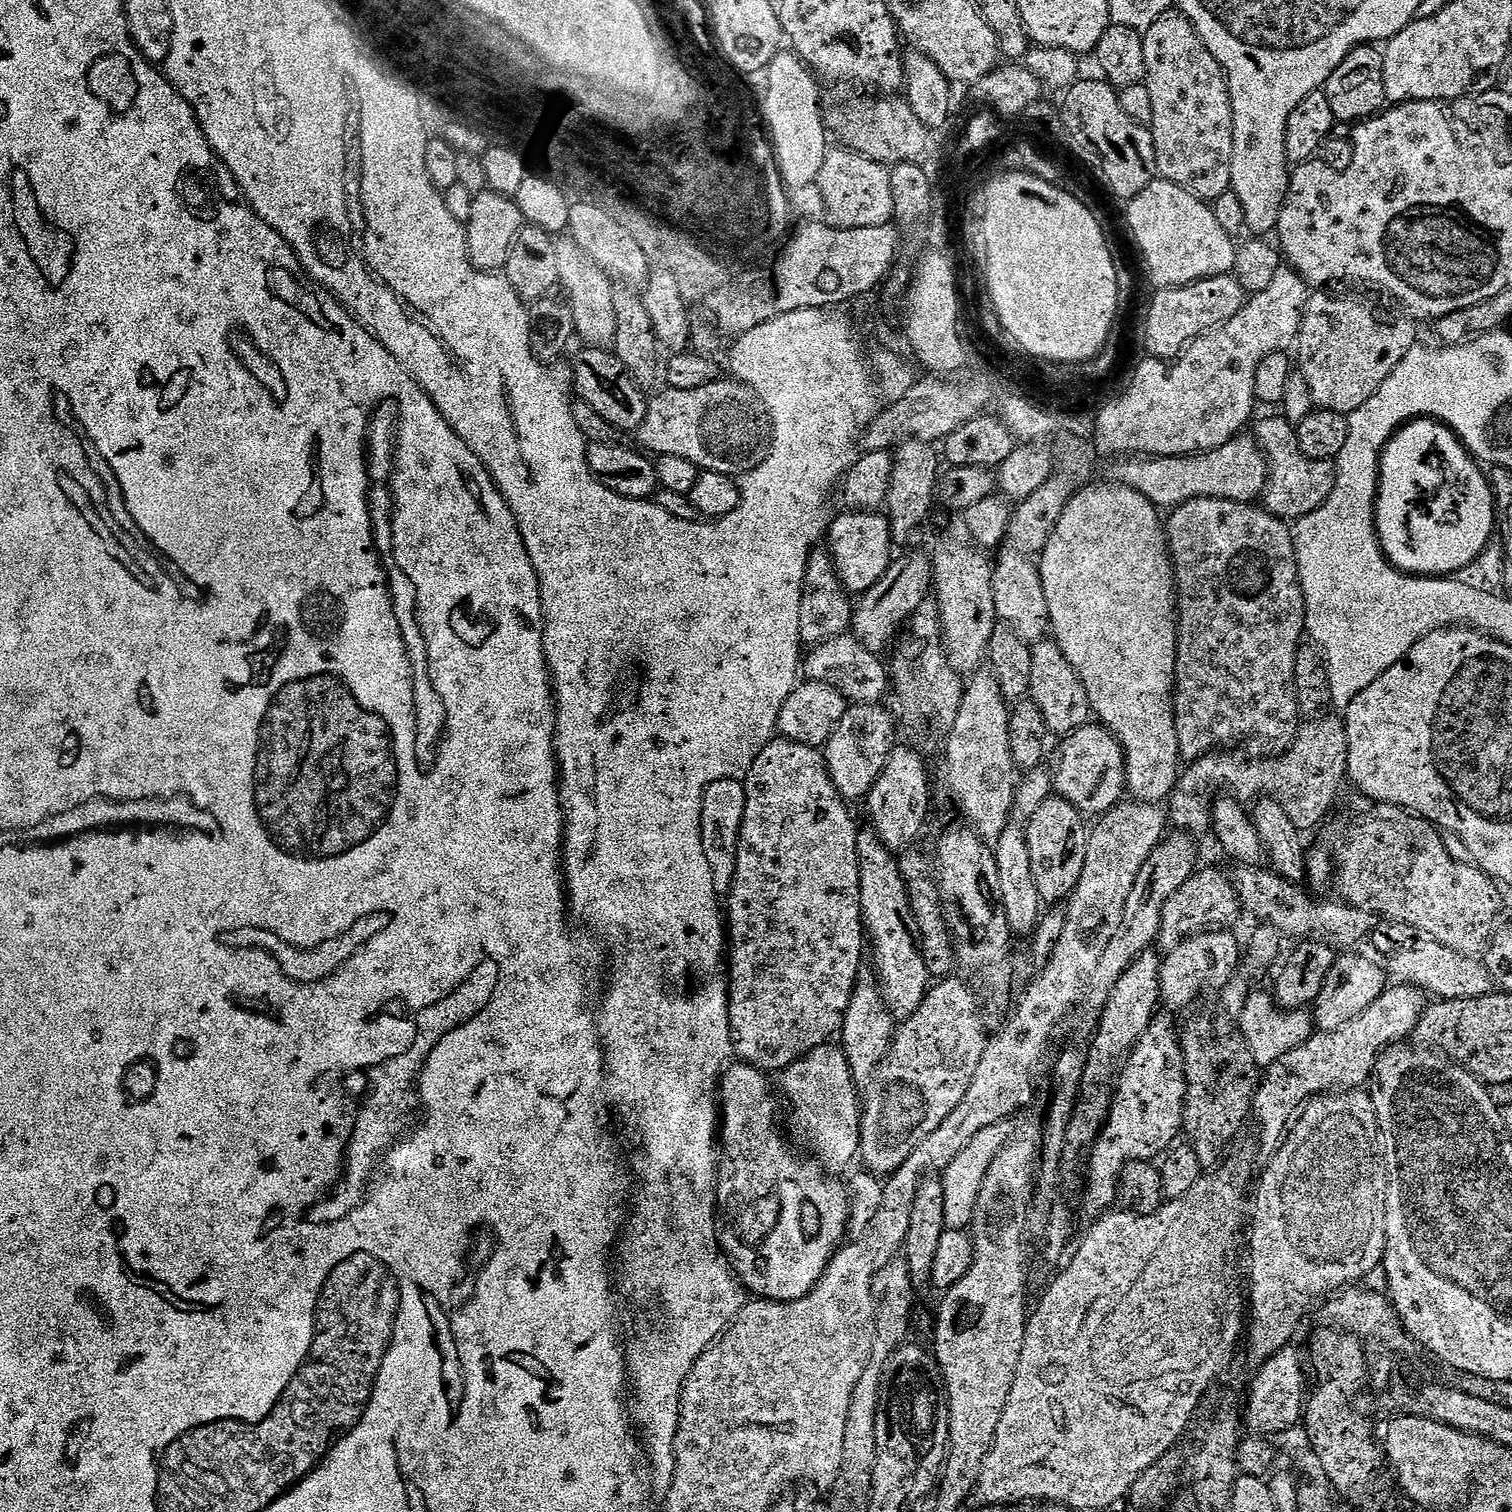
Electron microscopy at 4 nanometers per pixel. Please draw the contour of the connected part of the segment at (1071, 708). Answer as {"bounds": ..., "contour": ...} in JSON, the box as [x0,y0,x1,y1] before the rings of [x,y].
{"bounds":[1030,642,1090,737],"contour":[[[1037,642],[1032,645],[1030,700],[1042,714],[1053,737],[1066,737],[1089,723],[1090,709],[1084,687],[1055,642]]]}

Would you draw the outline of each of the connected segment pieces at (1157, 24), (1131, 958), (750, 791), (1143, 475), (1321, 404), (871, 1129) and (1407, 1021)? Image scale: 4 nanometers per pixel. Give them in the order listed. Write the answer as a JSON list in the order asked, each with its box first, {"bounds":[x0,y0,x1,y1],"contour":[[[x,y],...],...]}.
[{"bounds":[1143,10,1234,202],"contour":[[[1169,10],[1164,12],[1155,20],[1143,33],[1144,49],[1146,50],[1146,74],[1143,83],[1148,85],[1150,98],[1154,105],[1154,122],[1150,125],[1150,131],[1154,138],[1154,150],[1156,151],[1156,170],[1161,180],[1169,180],[1171,184],[1178,185],[1182,190],[1194,194],[1199,200],[1211,202],[1218,199],[1222,194],[1226,194],[1232,187],[1232,175],[1230,166],[1232,165],[1232,155],[1234,154],[1234,116],[1230,106],[1230,94],[1228,93],[1228,80],[1224,76],[1220,63],[1206,50],[1202,38],[1194,30],[1190,18],[1186,18],[1179,10]]]},{"bounds":[1088,834,1197,1001],"contour":[[[1172,834],[1156,847],[1150,854],[1150,858],[1139,871],[1134,886],[1131,887],[1130,895],[1126,898],[1125,909],[1122,914],[1122,925],[1118,926],[1118,932],[1110,938],[1110,943],[1102,954],[1098,967],[1094,970],[1094,978],[1089,984],[1088,996],[1091,1000],[1105,1001],[1122,974],[1132,965],[1136,959],[1157,943],[1161,918],[1162,906],[1166,906],[1166,898],[1174,894],[1184,885],[1193,872],[1197,871],[1196,848],[1193,837],[1188,834]]]},{"bounds":[726,738,866,1074],"contour":[[[773,738],[756,755],[743,786],[746,790],[746,814],[740,831],[736,881],[732,883],[732,891],[726,897],[726,932],[730,937],[730,956],[732,952],[732,985],[729,983],[726,988],[728,1017],[735,1055],[743,1063],[759,1068],[765,1074],[776,1074],[810,1054],[816,1047],[827,1045],[833,1039],[831,1036],[835,1032],[837,1035],[844,1026],[846,1010],[858,983],[856,975],[860,972],[860,955],[866,952],[866,933],[860,905],[860,859],[856,837],[858,825],[852,821],[852,812],[848,809],[851,807],[840,797],[830,778],[828,762],[821,749],[793,740]]]},{"bounds":[1115,434,1268,510],"contour":[[[1248,434],[1235,436],[1230,442],[1209,452],[1198,452],[1191,456],[1128,458],[1117,464],[1120,465],[1116,468],[1115,479],[1142,494],[1142,498],[1160,510],[1171,510],[1187,500],[1197,498],[1222,498],[1250,504],[1263,497],[1264,481],[1268,478],[1264,452]]]},{"bounds":[1294,290,1417,414],"contour":[[[1320,290],[1317,294],[1309,295],[1308,304],[1304,307],[1304,313],[1302,314],[1302,322],[1300,323],[1300,329],[1296,335],[1296,342],[1294,345],[1294,360],[1298,365],[1298,376],[1306,380],[1306,386],[1309,387],[1309,392],[1312,395],[1313,405],[1317,409],[1324,409],[1326,411],[1336,411],[1343,414],[1351,414],[1357,412],[1367,400],[1376,393],[1381,386],[1386,382],[1386,378],[1391,374],[1395,368],[1402,362],[1402,358],[1406,358],[1408,351],[1414,347],[1417,343],[1416,340],[1416,328],[1417,325],[1413,323],[1411,319],[1403,318],[1404,320],[1396,320],[1391,324],[1388,320],[1379,320],[1376,316],[1371,316],[1368,312],[1363,312],[1358,305],[1352,300],[1339,300],[1336,296],[1327,296],[1327,291]]]},{"bounds":[858,978,988,1177],"contour":[[[944,978],[929,987],[927,998],[919,1001],[917,1008],[920,1009],[905,1024],[899,1025],[888,1059],[877,1068],[867,1085],[868,1097],[863,1097],[860,1113],[858,1160],[875,1177],[893,1176],[902,1162],[918,1150],[918,1145],[954,1114],[954,1106],[966,1098],[966,1090],[970,1090],[970,1082],[974,1082],[974,1073],[978,1071],[978,1062],[982,1062],[982,1054],[986,1054],[988,1040],[976,1009],[976,996],[966,985],[954,981]]]},{"bounds":[1253,985,1426,1159],"contour":[[[1391,985],[1354,1022],[1334,1032],[1313,1033],[1300,1047],[1284,1054],[1267,1067],[1253,1104],[1253,1115],[1258,1120],[1261,1132],[1260,1150],[1265,1159],[1271,1159],[1278,1153],[1290,1125],[1306,1103],[1333,1090],[1358,1090],[1365,1087],[1375,1071],[1378,1055],[1415,1033],[1425,1007],[1426,994],[1420,988]]]}]

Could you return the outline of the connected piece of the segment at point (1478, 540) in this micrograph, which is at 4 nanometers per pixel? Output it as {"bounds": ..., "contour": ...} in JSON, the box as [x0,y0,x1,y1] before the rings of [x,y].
{"bounds":[1379,464,1497,578],"contour":[[[1416,464],[1412,468],[1412,504],[1396,508],[1396,496],[1392,496],[1392,504],[1380,512],[1379,521],[1390,558],[1405,566],[1406,578],[1432,578],[1436,570],[1457,574],[1483,553],[1497,524],[1494,490],[1484,470],[1472,464]]]}

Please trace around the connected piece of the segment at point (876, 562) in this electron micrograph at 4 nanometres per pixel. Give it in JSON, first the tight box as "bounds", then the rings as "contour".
{"bounds":[826,510,894,594],"contour":[[[851,510],[843,514],[845,516],[838,517],[836,521],[833,519],[827,525],[826,548],[836,563],[836,572],[840,575],[840,581],[844,583],[844,589],[849,594],[863,594],[870,590],[894,564],[892,531],[888,525],[887,515],[877,514],[875,511]]]}

